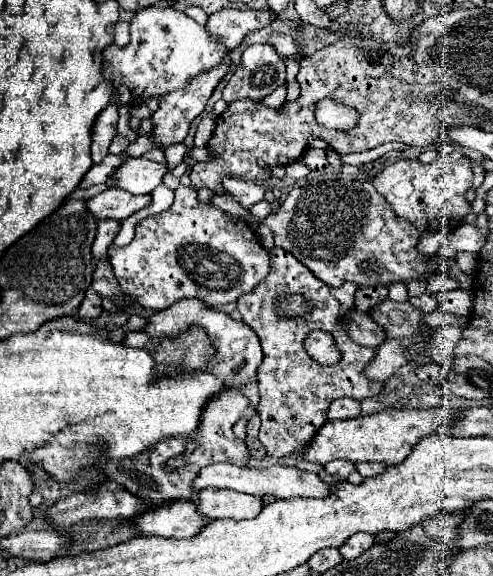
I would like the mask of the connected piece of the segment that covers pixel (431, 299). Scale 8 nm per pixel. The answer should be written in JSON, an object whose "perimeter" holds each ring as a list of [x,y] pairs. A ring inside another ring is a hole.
{"perimeter":[[[423,293],[423,295],[411,297],[409,303],[411,303],[413,307],[419,307],[419,311],[431,313],[431,311],[437,309],[437,293]]]}

